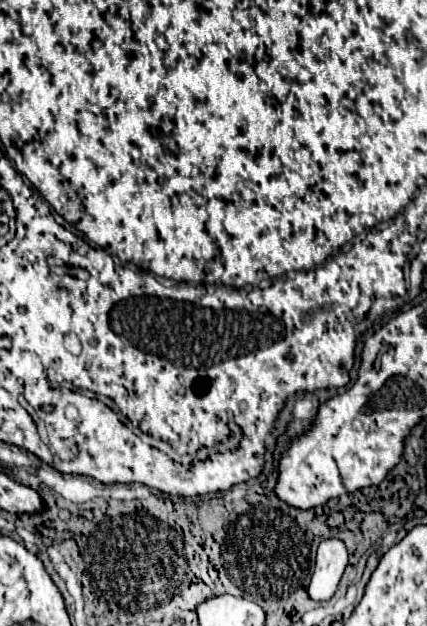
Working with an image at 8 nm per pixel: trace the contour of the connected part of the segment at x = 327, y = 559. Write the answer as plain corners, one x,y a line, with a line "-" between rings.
327,539
317,549
317,561
309,583
313,601
327,601
337,591
339,579
347,567
347,549
339,539

